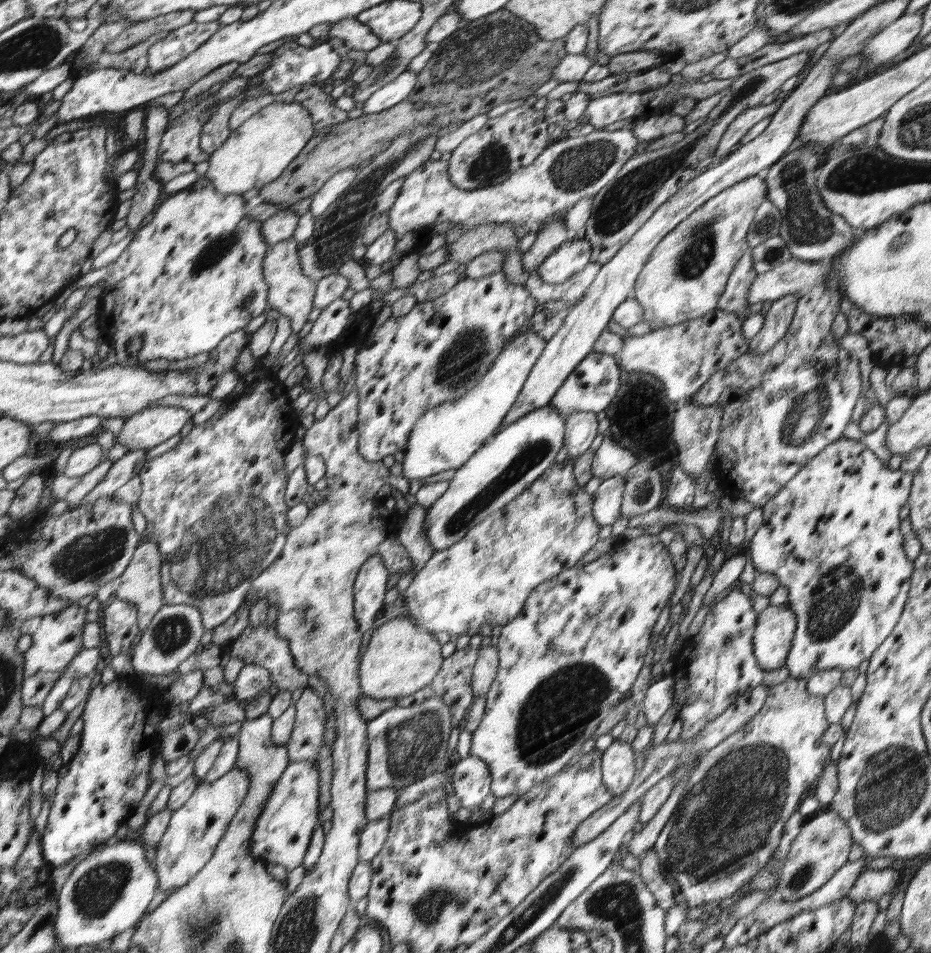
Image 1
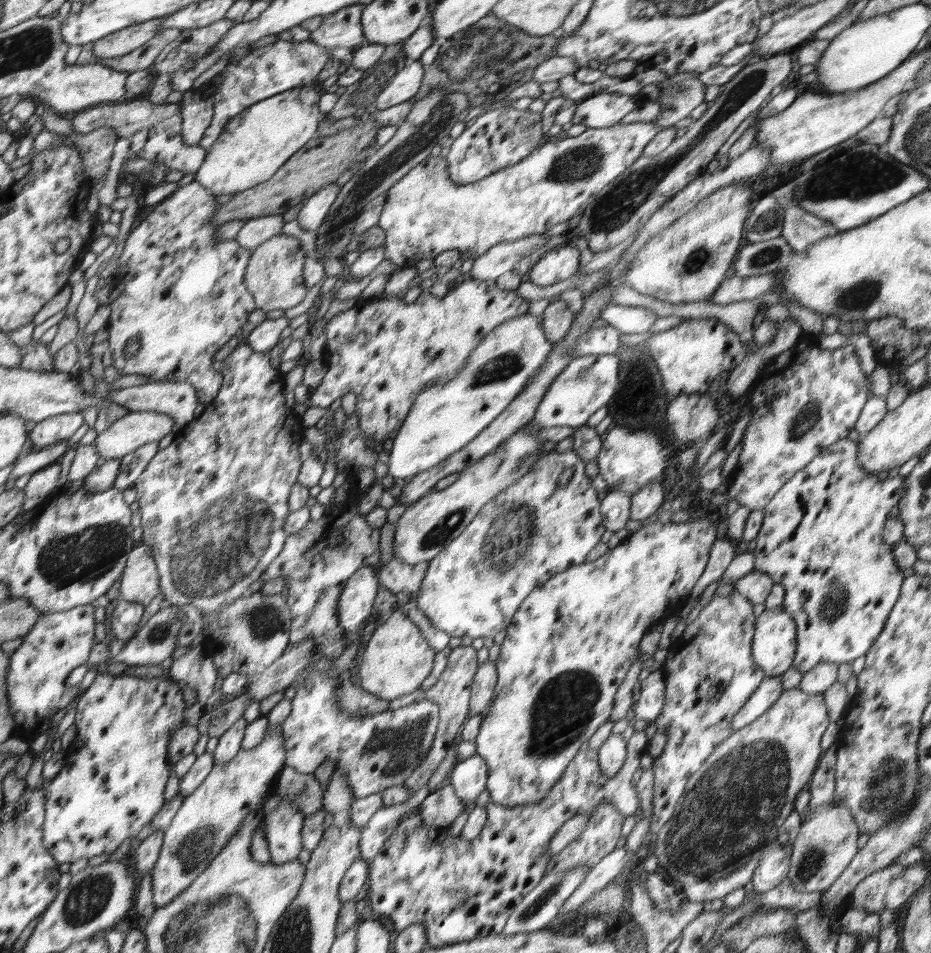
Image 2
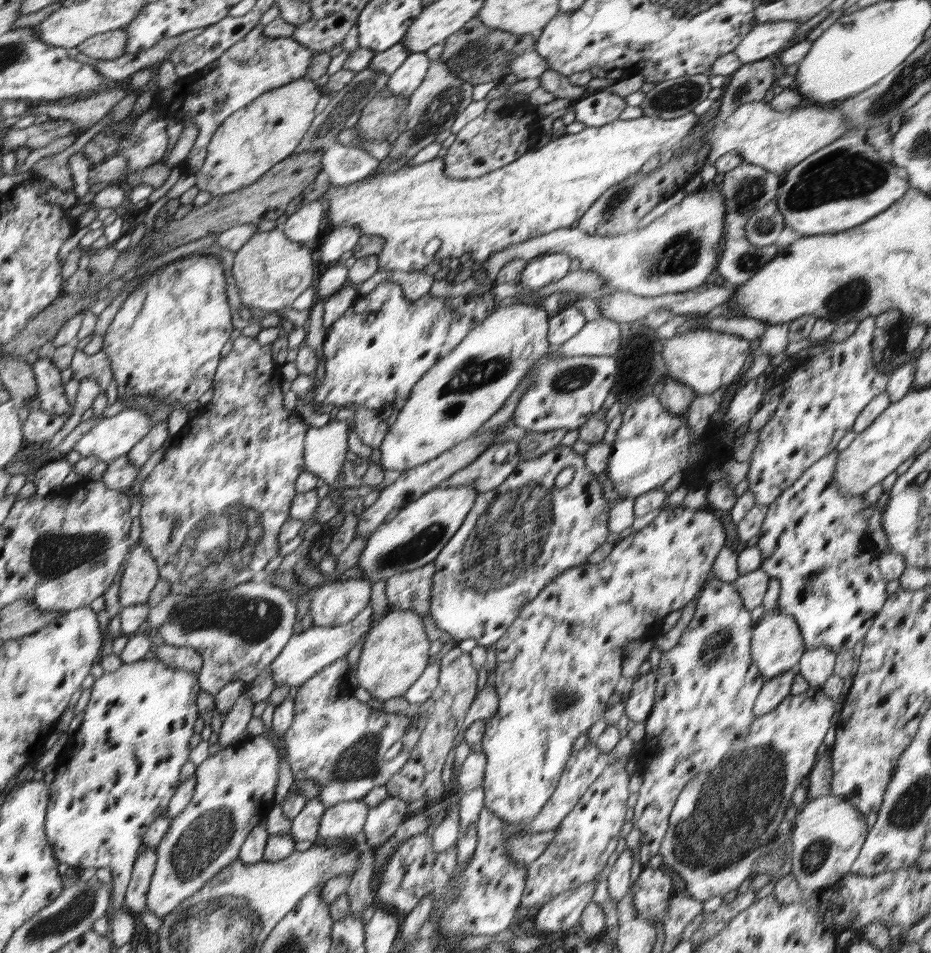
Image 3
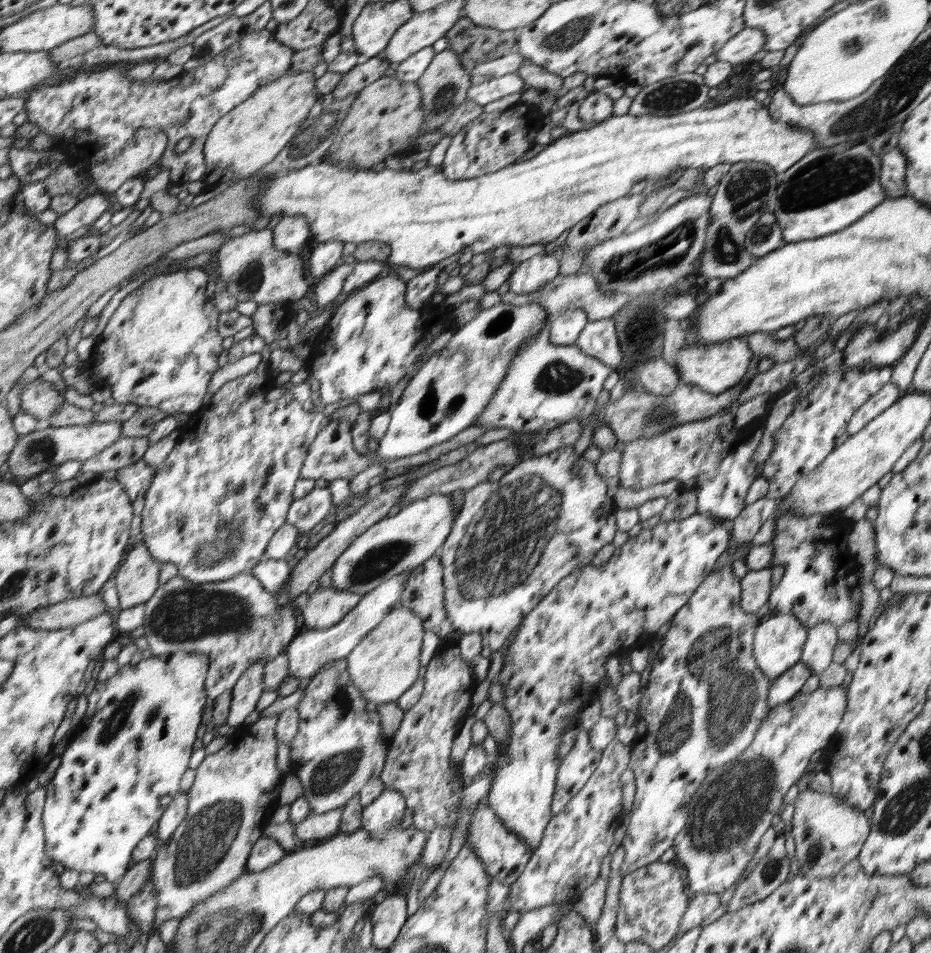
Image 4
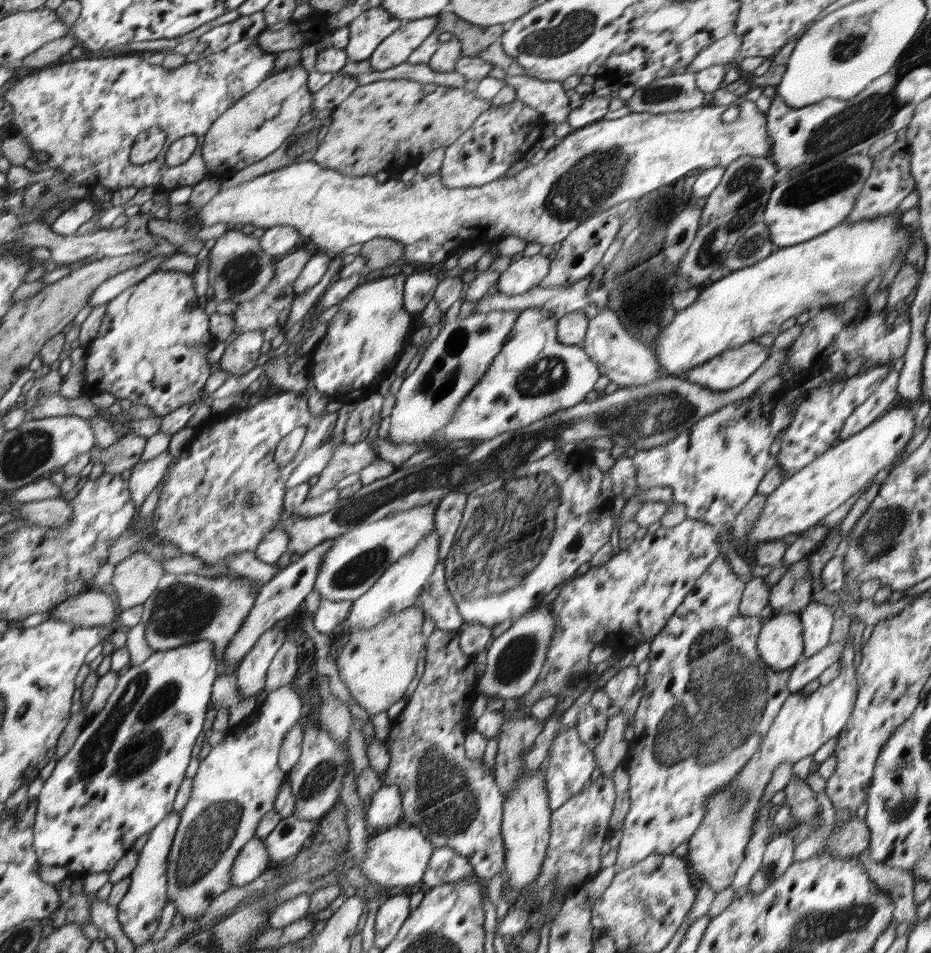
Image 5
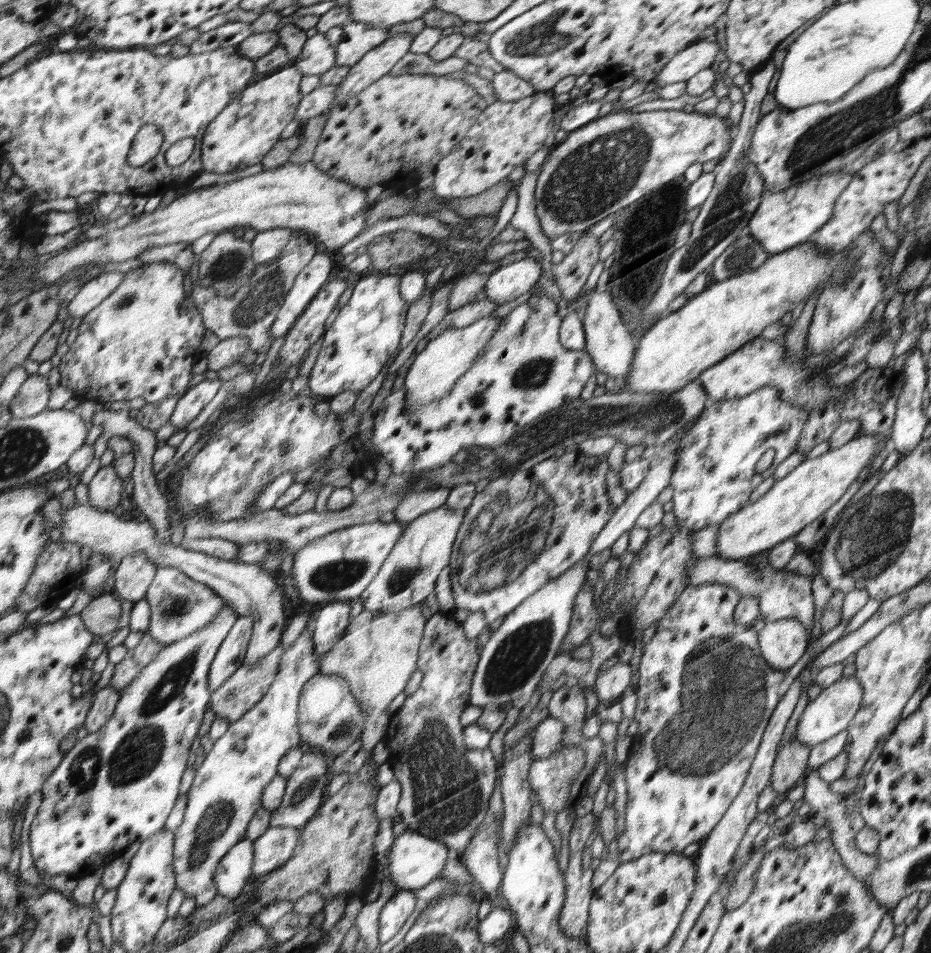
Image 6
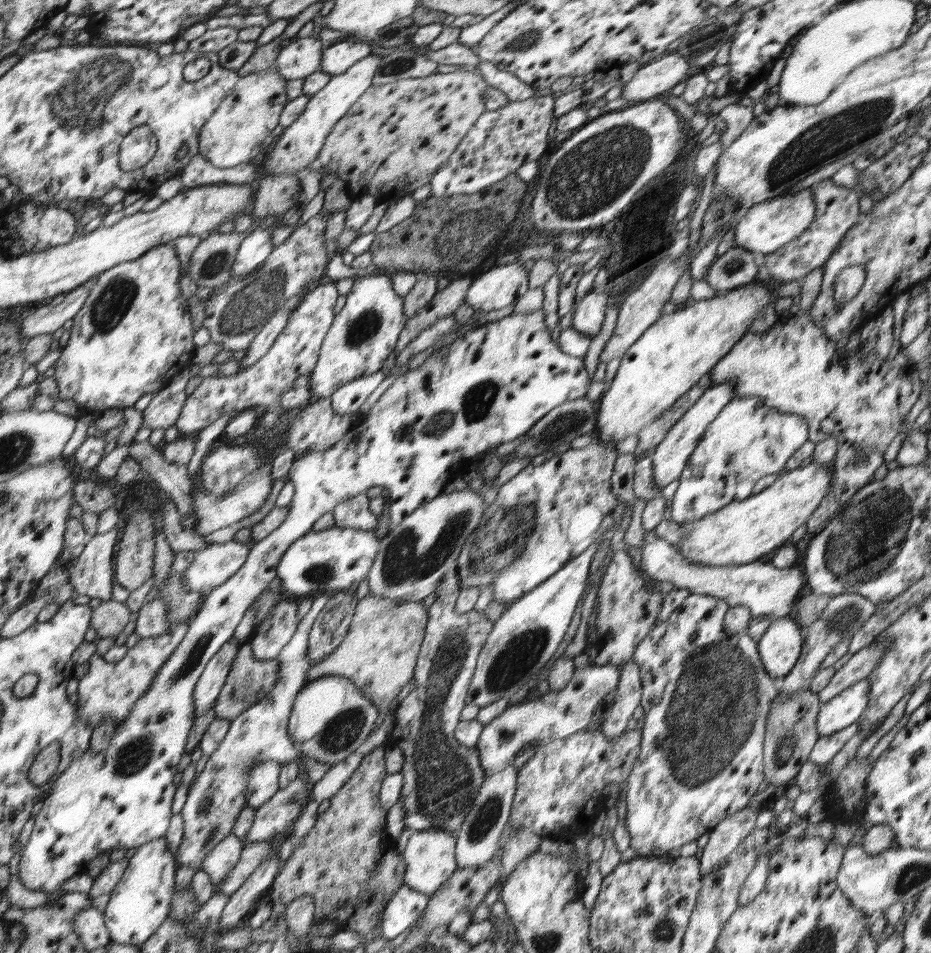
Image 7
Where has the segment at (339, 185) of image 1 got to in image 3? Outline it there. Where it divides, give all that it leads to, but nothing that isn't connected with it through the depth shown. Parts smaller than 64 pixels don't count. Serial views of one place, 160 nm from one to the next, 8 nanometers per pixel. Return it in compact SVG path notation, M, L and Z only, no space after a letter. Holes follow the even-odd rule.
M321 200L311 201L295 209L281 227L294 242L314 243L324 234L327 204Z

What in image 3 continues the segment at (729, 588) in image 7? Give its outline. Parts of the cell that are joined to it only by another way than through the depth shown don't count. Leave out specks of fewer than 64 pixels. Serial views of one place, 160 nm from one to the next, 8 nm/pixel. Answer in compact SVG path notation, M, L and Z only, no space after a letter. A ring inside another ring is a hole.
M818 646L816 649L804 651L796 667L809 684L811 691L820 689L821 684L832 676L835 655L835 652L826 646Z

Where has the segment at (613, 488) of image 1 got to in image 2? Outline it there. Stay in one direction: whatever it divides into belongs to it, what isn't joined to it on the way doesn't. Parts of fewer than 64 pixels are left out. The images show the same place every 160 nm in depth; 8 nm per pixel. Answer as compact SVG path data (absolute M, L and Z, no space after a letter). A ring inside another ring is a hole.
M608 485L608 492L601 503L601 515L605 530L619 531L631 520L631 496Z

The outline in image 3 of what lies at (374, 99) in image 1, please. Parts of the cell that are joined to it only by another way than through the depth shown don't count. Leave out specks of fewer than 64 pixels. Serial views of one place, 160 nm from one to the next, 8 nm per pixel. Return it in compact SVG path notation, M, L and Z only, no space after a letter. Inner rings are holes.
M425 52L410 53L410 56L389 78L386 90L390 90L392 96L409 98L422 84L430 64Z

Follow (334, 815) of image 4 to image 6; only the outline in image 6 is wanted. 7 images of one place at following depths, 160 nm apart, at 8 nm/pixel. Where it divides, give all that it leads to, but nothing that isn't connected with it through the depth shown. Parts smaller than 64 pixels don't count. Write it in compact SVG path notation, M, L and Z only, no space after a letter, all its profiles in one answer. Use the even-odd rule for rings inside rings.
M268 827L253 841L253 863L249 876L251 884L282 866L292 856L300 833L300 827Z

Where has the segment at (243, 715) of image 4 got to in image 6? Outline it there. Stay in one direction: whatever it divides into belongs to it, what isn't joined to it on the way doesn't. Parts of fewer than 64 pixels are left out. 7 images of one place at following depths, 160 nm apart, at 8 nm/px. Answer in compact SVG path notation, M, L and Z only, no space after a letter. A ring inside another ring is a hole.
M79 504L72 505L70 509L62 508L62 511L62 525L58 528L57 537L64 541L90 547L92 556L106 556L110 564L118 564L126 556L142 551L157 568L178 568L192 580L209 585L241 616L253 616L254 630L245 654L244 665L256 664L280 645L280 638L286 629L286 617L282 608L283 587L278 577L268 575L260 569L259 564L226 561L206 552L186 550L172 543L160 543L156 539L154 527L144 518L124 522L113 513Z

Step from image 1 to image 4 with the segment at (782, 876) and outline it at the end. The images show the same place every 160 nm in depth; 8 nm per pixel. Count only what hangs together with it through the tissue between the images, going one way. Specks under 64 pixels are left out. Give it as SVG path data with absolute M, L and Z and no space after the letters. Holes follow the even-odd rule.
M801 788L794 804L792 835L799 872L812 878L826 878L859 857L870 832L871 821L856 808L842 803L829 792Z

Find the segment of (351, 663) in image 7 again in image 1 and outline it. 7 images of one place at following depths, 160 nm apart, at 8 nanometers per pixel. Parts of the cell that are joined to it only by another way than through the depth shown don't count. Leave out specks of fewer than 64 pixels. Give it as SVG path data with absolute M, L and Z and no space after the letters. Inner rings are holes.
M406 616L395 617L372 630L370 642L360 661L361 687L366 696L396 699L428 687L441 670L444 657L434 634L419 628Z

